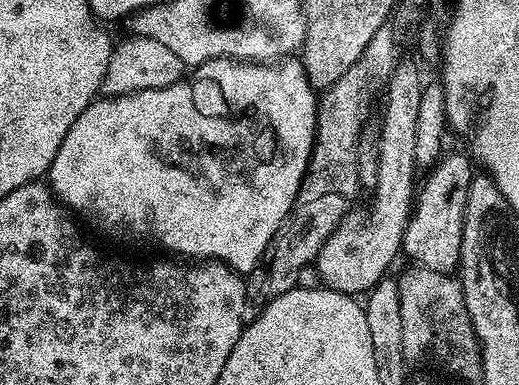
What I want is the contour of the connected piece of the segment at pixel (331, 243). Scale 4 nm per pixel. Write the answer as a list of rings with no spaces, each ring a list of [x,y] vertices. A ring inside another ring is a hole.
[[[407,58],[402,59],[389,76],[389,83],[385,87],[385,114],[379,120],[380,125],[380,156],[378,158],[377,186],[371,194],[371,208],[367,211],[359,208],[350,211],[341,224],[323,242],[323,250],[319,250],[315,261],[315,269],[321,275],[320,283],[326,288],[343,292],[347,296],[356,297],[368,293],[378,281],[386,277],[389,266],[401,252],[402,235],[405,233],[405,224],[412,215],[412,205],[417,186],[417,167],[415,164],[416,147],[416,119],[419,114],[419,103],[422,98],[423,76],[418,65]]]

